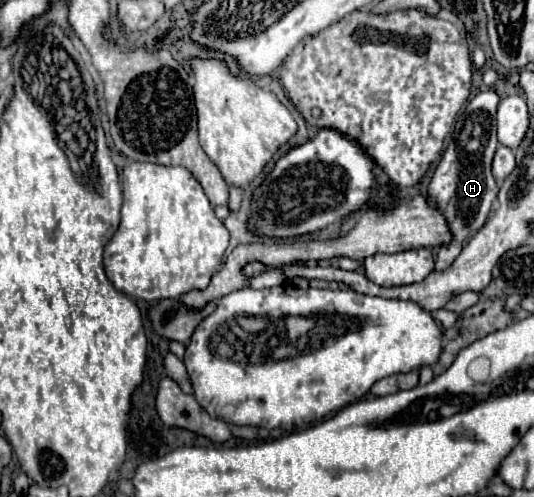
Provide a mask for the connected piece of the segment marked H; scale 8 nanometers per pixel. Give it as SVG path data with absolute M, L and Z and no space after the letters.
M490 87L486 91L480 91L472 101L468 101L464 115L460 115L460 119L456 121L450 145L444 151L442 161L436 167L432 181L428 185L428 195L432 197L434 205L442 209L454 233L454 241L450 245L440 247L436 255L436 271L448 269L454 263L454 259L462 251L462 245L484 225L492 201L498 195L498 185L490 173L490 165L494 151L498 147L496 109L500 99L502 97L498 95L498 91Z

